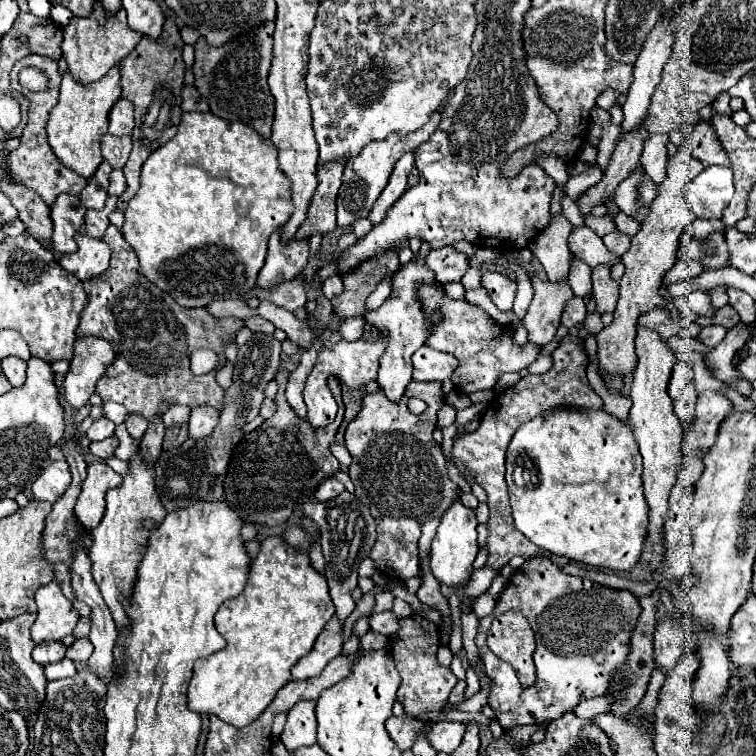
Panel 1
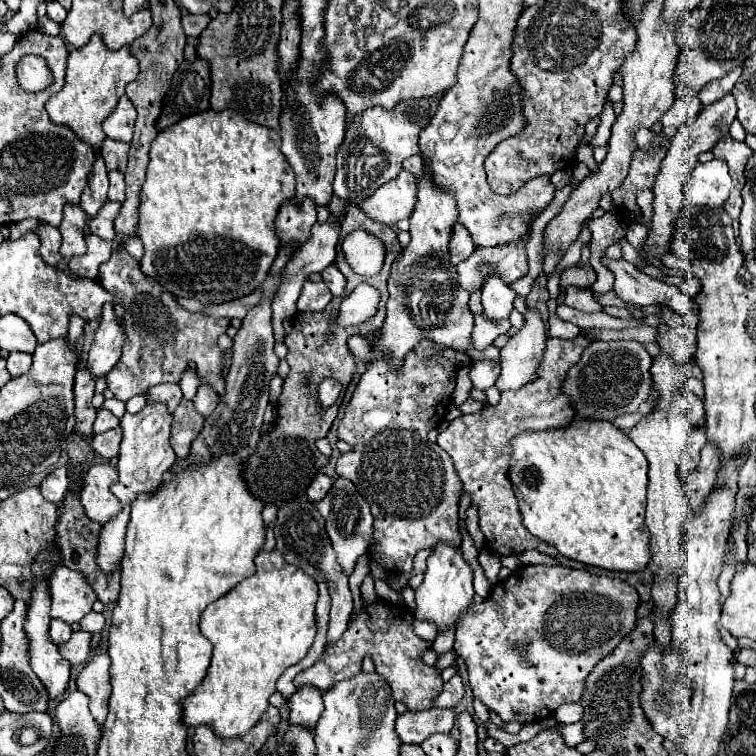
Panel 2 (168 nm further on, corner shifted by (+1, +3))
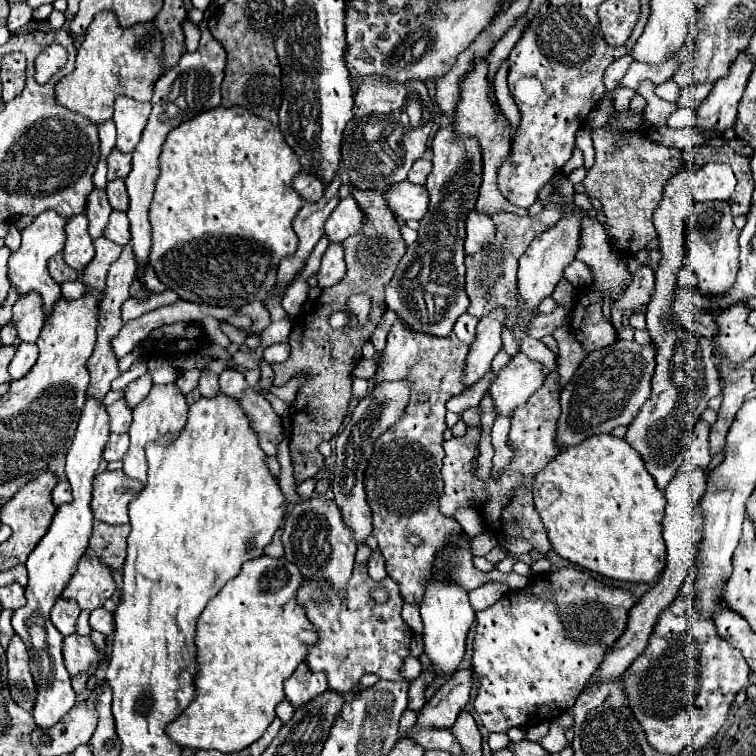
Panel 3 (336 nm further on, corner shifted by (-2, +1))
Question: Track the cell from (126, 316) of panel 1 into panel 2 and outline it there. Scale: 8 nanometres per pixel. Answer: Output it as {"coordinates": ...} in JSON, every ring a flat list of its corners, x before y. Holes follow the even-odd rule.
{"coordinates":[[121,245,115,247,111,259,101,265,97,283,101,283,101,287,115,297,113,311,125,329,123,355,115,369,105,375,107,387,119,401,129,401,135,395,143,395,149,387,159,383,179,383,191,361,195,363,195,373,199,375,201,385,211,385,219,395,223,395,225,381,219,369,221,351,217,347,217,337,227,331,231,319,217,319,183,309,173,293,161,289,159,283,141,273,139,261],[157,303,163,305,161,311],[159,317,165,317,165,323,161,323]]}

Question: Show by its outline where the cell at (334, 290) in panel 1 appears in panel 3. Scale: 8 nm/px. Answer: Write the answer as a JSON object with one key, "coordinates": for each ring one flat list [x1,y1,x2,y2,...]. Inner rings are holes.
{"coordinates":[[330,243,324,257,322,257,322,263,320,263,320,269,316,273,316,279,318,279,318,287,320,289,326,289,326,287,332,287,334,283,338,283,342,279,342,275,346,273,346,263,344,263,344,249,340,243]]}

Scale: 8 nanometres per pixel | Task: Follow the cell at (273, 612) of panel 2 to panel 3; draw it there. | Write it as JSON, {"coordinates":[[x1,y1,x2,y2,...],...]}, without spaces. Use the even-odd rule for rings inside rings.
{"coordinates":[[262,555,244,563,238,577,228,581,222,591,206,605,198,617,194,645,196,645,196,697,184,709,184,713,168,723,166,735,178,745,188,749,216,749,222,753,242,751,262,737,266,727,276,719,276,705,286,699,282,683,300,665,308,647,316,643,316,633,308,621,304,609,296,603,296,591,302,583,300,571,284,557,274,559]]}

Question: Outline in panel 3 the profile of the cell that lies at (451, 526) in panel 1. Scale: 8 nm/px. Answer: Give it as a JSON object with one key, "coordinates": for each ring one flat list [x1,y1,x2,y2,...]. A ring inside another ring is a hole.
{"coordinates":[[434,583,424,595,420,611,424,621,424,653,430,657,434,677,450,677,464,657,466,635,474,623,474,609,468,601,468,593,454,583]]}

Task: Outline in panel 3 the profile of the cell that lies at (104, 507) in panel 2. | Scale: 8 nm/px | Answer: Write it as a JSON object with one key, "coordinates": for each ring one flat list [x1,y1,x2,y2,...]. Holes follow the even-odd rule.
{"coordinates":[[104,471,92,483,92,513,94,519,120,525,128,523,128,503,142,491,142,483,128,479,124,471]]}

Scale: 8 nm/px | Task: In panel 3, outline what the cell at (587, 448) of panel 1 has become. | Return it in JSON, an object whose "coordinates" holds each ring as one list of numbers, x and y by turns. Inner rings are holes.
{"coordinates":[[592,435,576,447,566,447,534,477,534,505,548,531,552,549,570,563,602,577,630,583,652,583,666,567,666,545,662,539,664,491,656,487,644,461,626,439]]}

